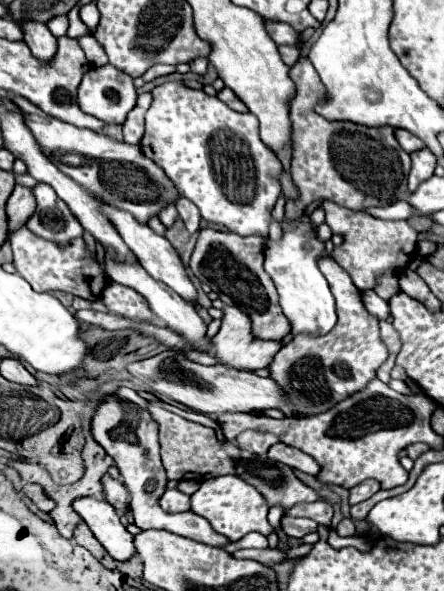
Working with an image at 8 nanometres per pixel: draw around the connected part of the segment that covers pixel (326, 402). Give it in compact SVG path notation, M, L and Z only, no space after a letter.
M322 255L318 267L334 293L338 323L324 337L296 335L276 353L270 363L270 377L276 379L284 391L288 391L288 399L290 405L294 405L294 411L306 415L328 411L338 401L364 389L376 377L378 367L388 359L388 349L380 339L378 319L366 311L362 293L356 291L350 275L330 255Z

